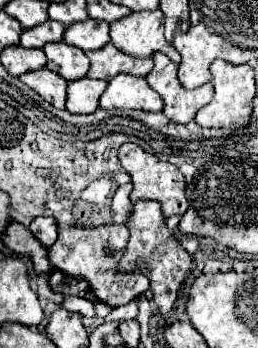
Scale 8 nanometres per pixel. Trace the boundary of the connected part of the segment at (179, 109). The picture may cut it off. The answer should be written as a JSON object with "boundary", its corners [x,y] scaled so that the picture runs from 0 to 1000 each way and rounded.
{"boundary":[[[609,147],[593,152],[593,175],[601,193],[562,227],[640,290],[632,325],[678,353],[733,353],[764,330],[764,319],[818,290],[826,244],[795,239],[764,256],[725,261],[686,227],[686,187],[663,181],[647,158]]]}

